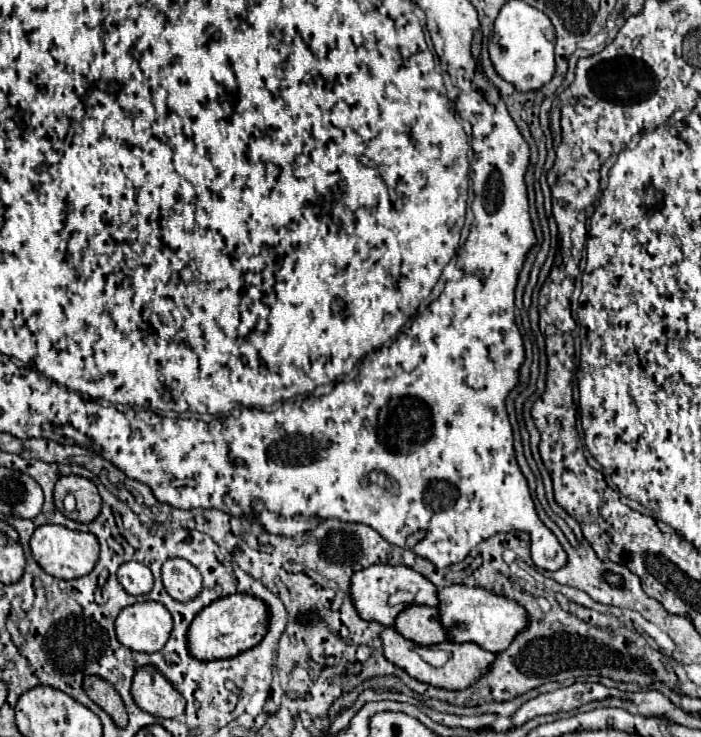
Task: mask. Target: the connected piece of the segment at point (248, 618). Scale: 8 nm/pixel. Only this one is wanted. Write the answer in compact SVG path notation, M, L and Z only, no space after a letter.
M234 594L206 606L188 628L188 652L200 662L234 658L244 650L254 648L266 634L268 608L262 600L248 594Z

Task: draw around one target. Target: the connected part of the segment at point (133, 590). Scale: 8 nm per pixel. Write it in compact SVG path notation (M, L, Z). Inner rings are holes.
M138 562L122 564L118 568L118 582L132 596L148 594L152 590L152 586L154 586L152 572L144 564L138 564Z

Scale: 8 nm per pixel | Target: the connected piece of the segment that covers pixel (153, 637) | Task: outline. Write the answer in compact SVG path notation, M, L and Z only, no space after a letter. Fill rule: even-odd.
M144 602L124 608L116 622L116 638L134 652L160 652L172 632L170 612L158 602Z

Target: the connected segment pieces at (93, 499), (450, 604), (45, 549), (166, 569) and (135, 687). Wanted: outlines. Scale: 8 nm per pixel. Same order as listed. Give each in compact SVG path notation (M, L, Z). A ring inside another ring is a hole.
M62 476L54 488L54 502L56 502L56 508L62 514L66 514L70 520L84 522L84 524L92 522L100 514L100 506L102 506L102 500L100 500L100 494L98 494L94 482L90 482L82 476ZM66 494L74 494L74 498L76 498L74 512L64 512L62 500Z
M454 584L450 588L438 590L438 612L442 624L464 624L468 628L468 642L478 644L488 652L502 652L502 648L510 646L510 640L526 628L528 618L526 610L502 596L486 592L484 588L466 588L464 584Z
M40 526L30 540L30 548L32 554L36 558L36 562L54 578L58 580L72 580L72 578L80 578L92 572L96 560L98 560L98 540L96 536L92 536L90 532L74 532L62 526Z
M182 558L166 560L162 566L162 582L166 592L178 602L188 602L202 590L202 574Z
M150 666L136 672L132 682L132 698L138 708L158 718L176 718L186 706L186 700L182 700L174 686Z

